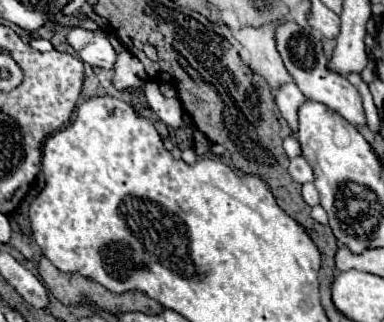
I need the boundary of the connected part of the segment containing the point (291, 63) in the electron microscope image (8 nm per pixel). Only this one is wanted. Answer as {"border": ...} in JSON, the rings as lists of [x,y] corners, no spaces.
{"border":[[[283,23],[277,27],[277,47],[279,47],[279,53],[283,55],[287,71],[291,71],[297,87],[305,93],[307,99],[327,105],[357,129],[365,125],[365,111],[363,111],[359,91],[345,77],[327,71],[327,57],[323,53],[323,45],[319,39],[309,35],[297,23]]]}

